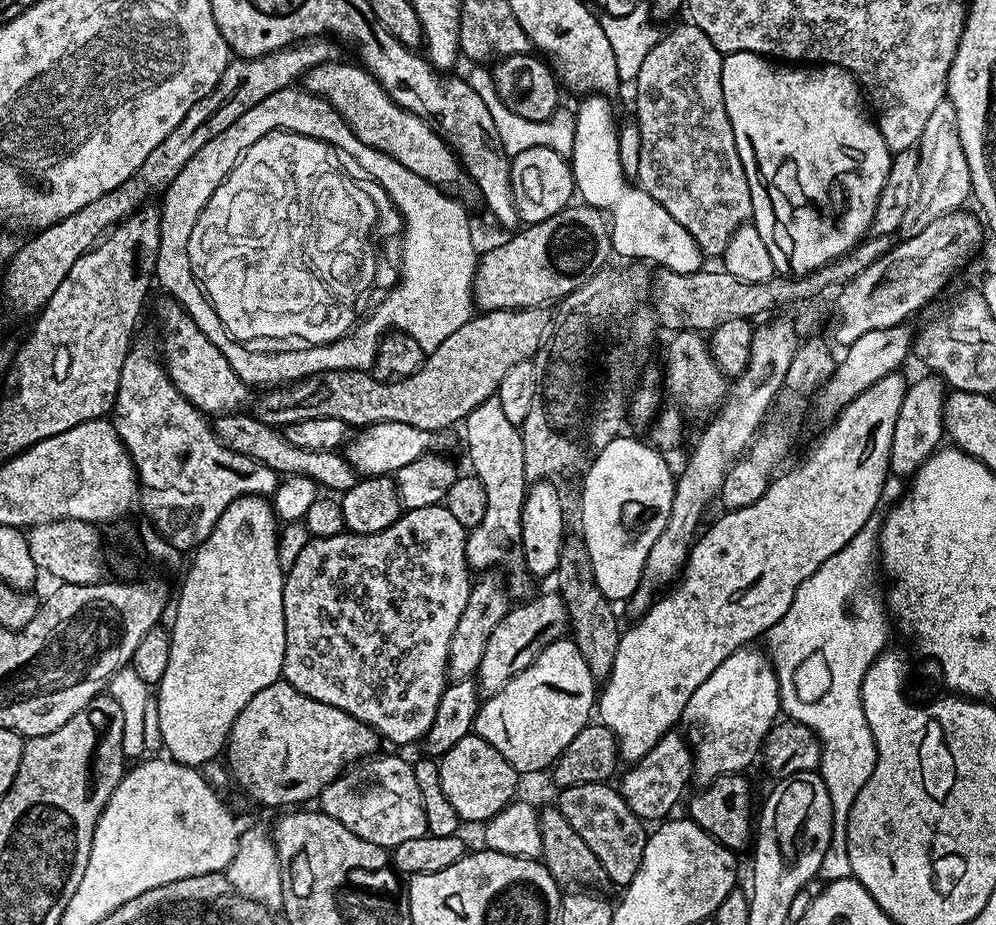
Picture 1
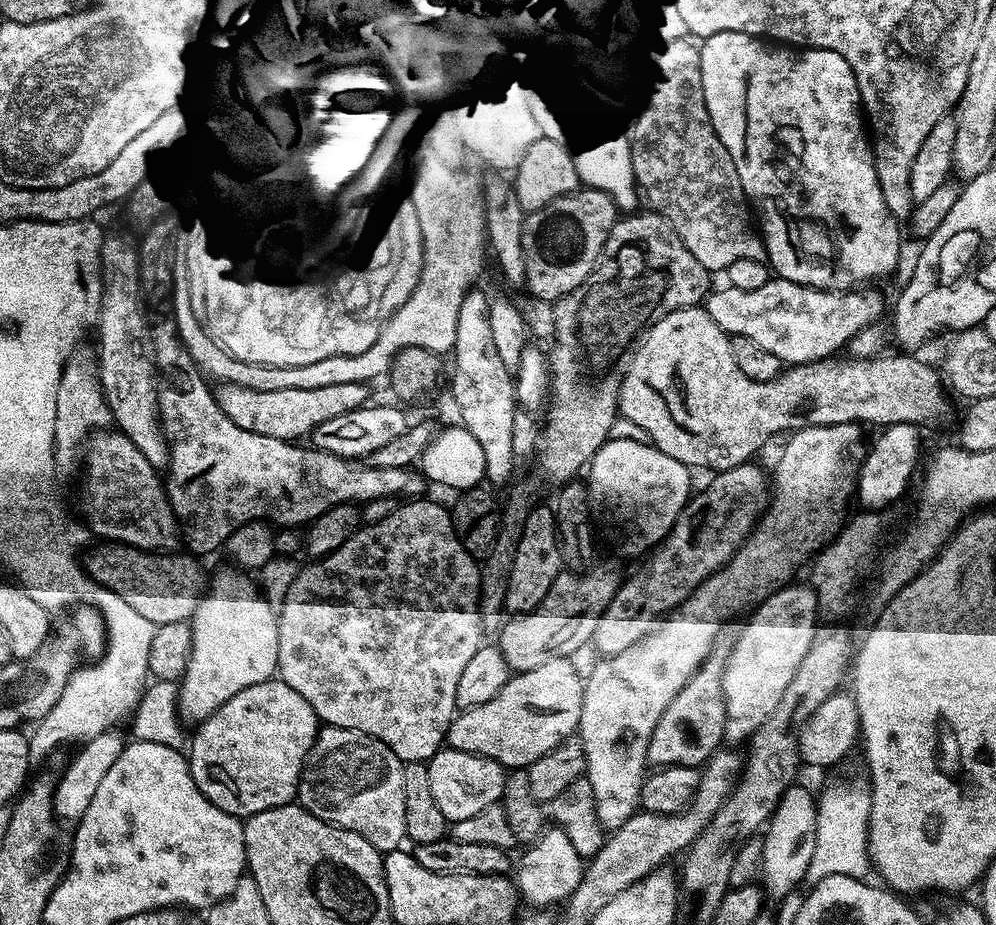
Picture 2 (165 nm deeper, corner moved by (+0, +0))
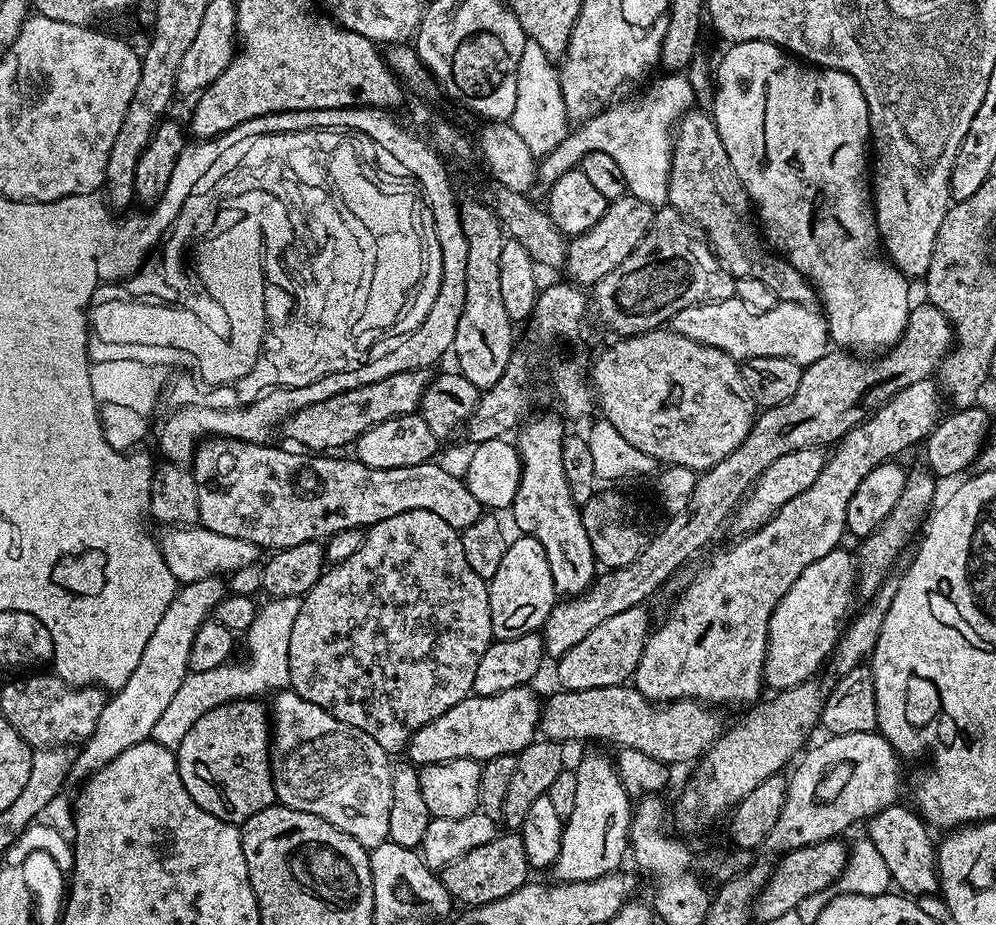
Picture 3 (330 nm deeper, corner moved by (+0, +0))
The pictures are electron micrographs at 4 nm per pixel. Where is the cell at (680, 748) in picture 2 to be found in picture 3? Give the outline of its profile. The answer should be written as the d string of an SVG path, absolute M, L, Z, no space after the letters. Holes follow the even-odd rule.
M929 378L922 382L914 382L914 386L906 386L906 390L898 390L898 394L894 394L894 398L890 398L884 405L873 412L867 420L861 422L858 426L854 426L843 440L835 445L836 453L829 455L822 466L822 474L818 474L818 482L814 482L814 486L809 486L806 490L802 490L802 494L797 494L795 498L790 498L790 502L786 502L786 506L782 506L782 510L778 510L778 514L774 514L768 521L758 530L741 535L737 544L732 544L729 548L721 550L717 556L712 556L708 560L708 564L704 564L692 576L692 581L685 586L680 592L680 597L672 604L672 609L668 612L668 617L661 622L660 625L653 627L648 633L648 640L644 643L642 658L636 667L634 677L634 686L648 700L656 704L671 704L673 700L699 700L701 704L709 706L721 706L720 704L744 704L743 706L751 706L761 699L762 693L765 691L764 682L764 663L766 662L766 654L768 653L768 627L770 626L770 618L774 614L774 610L778 606L778 602L786 594L786 590L790 590L790 586L794 586L798 574L802 574L802 570L806 570L806 566L810 566L810 562L818 562L818 558L826 558L826 554L830 554L834 549L841 547L840 539L846 536L848 527L846 526L846 506L850 506L850 498L854 498L854 490L858 490L858 486L862 486L862 478L866 478L866 474L870 474L870 470L874 470L879 464L887 464L893 458L900 458L907 448L912 448L927 440L928 435L935 430L937 424L942 419L942 411L940 412L940 400L942 404L942 393L940 385L935 379Z

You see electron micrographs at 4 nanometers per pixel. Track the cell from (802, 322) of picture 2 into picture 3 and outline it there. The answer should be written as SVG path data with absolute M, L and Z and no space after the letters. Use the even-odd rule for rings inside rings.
M735 298L730 300L715 300L713 304L695 304L686 306L686 310L678 310L678 314L670 321L671 331L682 334L686 338L694 338L694 342L702 342L706 346L714 346L726 354L733 356L737 362L750 358L790 358L796 364L807 366L818 362L830 350L830 337L828 335L828 321L815 307L807 304L779 301L774 310L754 312Z

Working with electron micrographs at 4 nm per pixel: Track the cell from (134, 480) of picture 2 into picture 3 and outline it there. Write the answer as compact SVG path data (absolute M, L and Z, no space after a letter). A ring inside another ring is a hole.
M172 526L163 537L159 537L160 553L170 566L170 574L181 584L202 582L202 578L211 576L223 577L243 567L257 563L261 559L262 550L254 542L246 542L246 538L230 538L226 534L214 534L214 530L203 526Z

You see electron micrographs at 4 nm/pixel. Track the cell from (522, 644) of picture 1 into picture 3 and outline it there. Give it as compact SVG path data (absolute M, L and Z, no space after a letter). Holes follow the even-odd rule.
M921 302L920 305L909 307L908 321L904 332L898 338L898 342L887 349L883 354L875 358L861 358L848 350L829 350L818 362L807 365L802 374L802 382L794 394L785 404L779 404L773 408L764 408L756 417L755 423L747 438L734 450L734 454L726 454L718 466L708 468L696 477L696 485L690 494L690 502L686 502L686 510L675 513L672 520L660 533L653 535L647 546L638 554L630 566L621 568L609 568L601 571L593 580L592 585L578 596L570 596L561 599L551 610L546 618L542 629L544 638L544 650L549 657L559 658L566 654L572 646L578 646L594 626L606 622L606 618L614 618L614 614L622 614L622 610L630 610L647 605L648 599L687 562L691 556L696 556L716 535L724 523L733 519L734 513L740 507L740 501L752 491L752 486L757 478L782 454L790 454L790 450L802 450L803 448L819 448L821 446L832 446L843 440L844 435L854 426L858 426L867 420L873 412L877 412L884 403L898 390L906 390L906 386L914 386L914 382L922 382L929 379L939 369L940 363L948 355L952 348L954 337L952 326L948 323L946 314L938 310L934 305Z

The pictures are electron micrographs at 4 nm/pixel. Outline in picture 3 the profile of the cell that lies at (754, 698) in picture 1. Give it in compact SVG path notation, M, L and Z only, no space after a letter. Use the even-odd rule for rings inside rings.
M838 547L826 554L826 558L810 562L778 602L770 618L768 653L764 663L764 682L769 689L789 688L811 680L832 655L846 624L844 615L852 604L852 592L854 596L858 588L853 553L844 551L843 547Z

